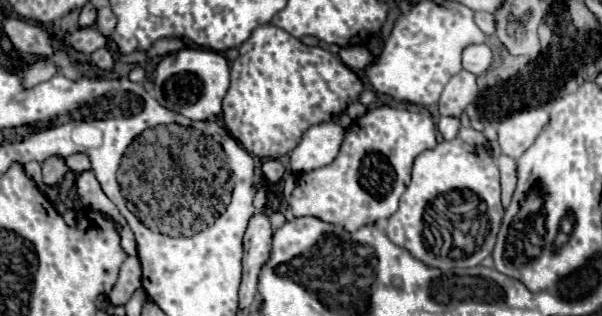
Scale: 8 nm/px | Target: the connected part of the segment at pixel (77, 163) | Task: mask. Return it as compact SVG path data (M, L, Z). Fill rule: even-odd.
M74 153L66 159L66 165L74 171L74 173L82 173L86 169L90 169L90 159L86 153Z

